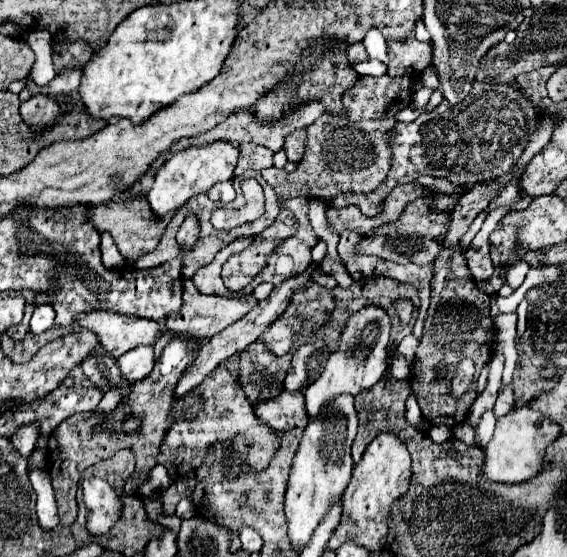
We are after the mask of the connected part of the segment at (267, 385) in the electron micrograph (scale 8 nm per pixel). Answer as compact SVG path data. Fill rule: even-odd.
M256 340L240 354L238 386L252 406L280 396L292 354L274 356L262 340Z

